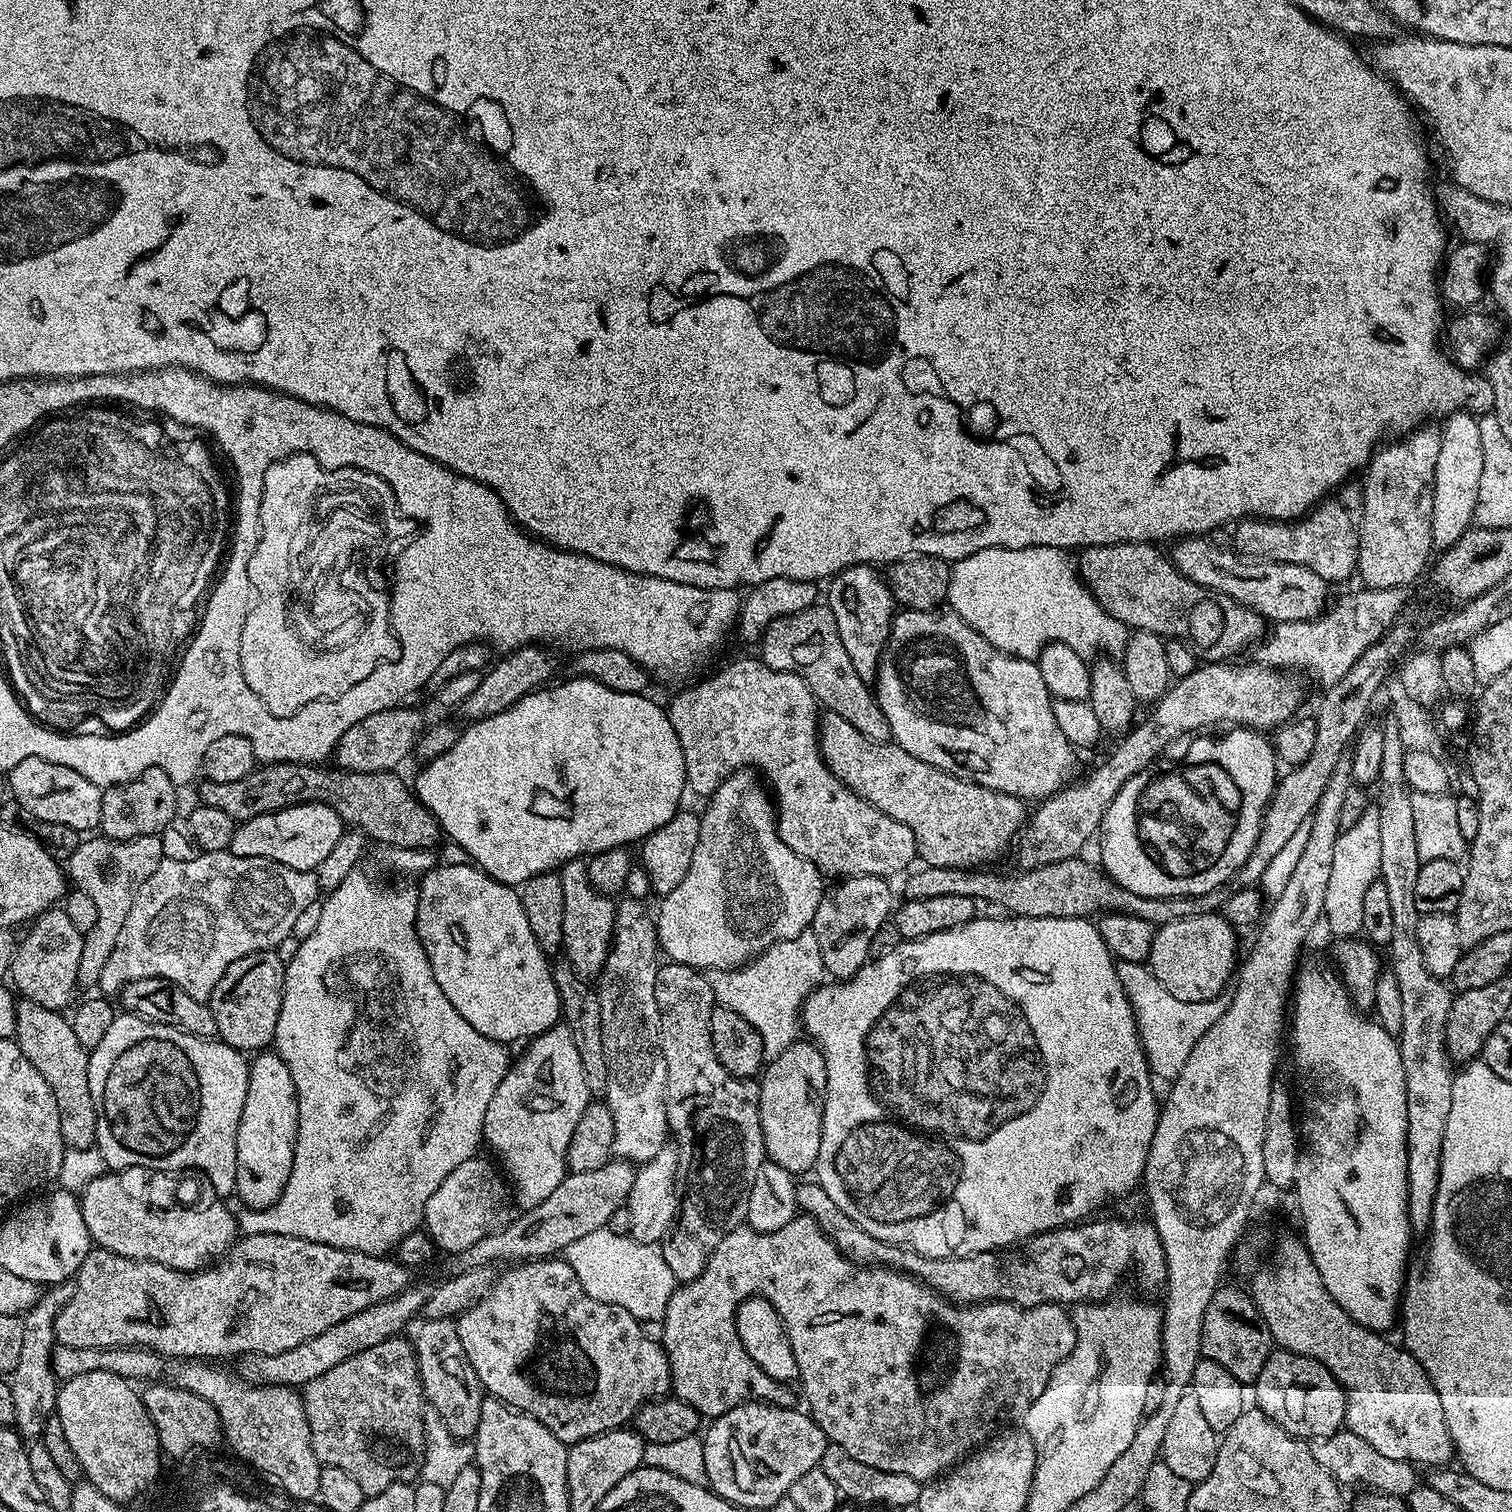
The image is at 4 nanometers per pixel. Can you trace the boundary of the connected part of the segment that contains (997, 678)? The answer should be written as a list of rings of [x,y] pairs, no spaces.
[[[900,610],[892,617],[892,629],[888,641],[884,643],[884,652],[880,655],[880,665],[876,667],[874,695],[882,714],[886,714],[886,722],[890,722],[892,740],[902,750],[914,754],[922,762],[930,762],[930,766],[938,766],[938,770],[954,774],[971,784],[989,788],[1002,794],[1017,796],[1025,802],[1046,800],[1056,792],[1073,783],[1072,775],[1076,772],[1077,749],[1062,734],[1058,726],[1058,718],[1054,718],[1052,701],[1054,697],[1046,690],[1046,681],[1042,678],[1042,670],[1036,660],[1023,660],[1017,656],[998,650],[965,620],[952,610],[933,610],[930,612],[913,612]]]

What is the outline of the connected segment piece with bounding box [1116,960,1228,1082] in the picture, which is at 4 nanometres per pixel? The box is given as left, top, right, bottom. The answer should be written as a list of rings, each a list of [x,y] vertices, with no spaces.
[[[1119,961],[1116,973],[1136,1019],[1136,1029],[1144,1045],[1144,1055],[1148,1058],[1149,1073],[1157,1081],[1171,1081],[1182,1070],[1182,1066],[1186,1066],[1186,1058],[1190,1058],[1190,1050],[1194,1050],[1196,1038],[1214,1020],[1222,1018],[1223,1012],[1228,1009],[1228,1000],[1219,995],[1207,1004],[1182,1004],[1178,998],[1162,994],[1160,983],[1143,963]]]

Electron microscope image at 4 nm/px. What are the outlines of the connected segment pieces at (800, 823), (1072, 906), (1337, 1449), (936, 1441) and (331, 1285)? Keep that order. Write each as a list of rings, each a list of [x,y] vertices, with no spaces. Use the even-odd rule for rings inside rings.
[[[759,658],[736,660],[709,680],[678,693],[666,704],[666,711],[674,734],[678,734],[678,742],[682,742],[687,787],[691,791],[693,788],[701,798],[711,796],[730,773],[755,770],[774,793],[774,807],[778,813],[776,833],[794,854],[814,862],[821,873],[836,876],[834,878],[858,875],[892,878],[895,872],[913,867],[912,860],[917,859],[917,854],[910,826],[902,826],[902,822],[890,818],[890,814],[882,814],[882,810],[854,794],[828,769],[820,756],[822,712],[807,680],[798,674],[774,670]]]
[[[1076,857],[1074,859],[1064,859],[1062,862],[1050,863],[1044,867],[1038,867],[1033,869],[1027,869],[1021,872],[1017,872],[1018,874],[1014,876],[1004,876],[1002,874],[996,874],[994,872],[988,872],[992,870],[987,870],[984,868],[950,868],[950,867],[923,867],[922,870],[916,872],[913,871],[910,875],[912,875],[906,882],[904,886],[904,898],[909,900],[917,900],[918,898],[930,898],[930,897],[941,897],[942,894],[960,894],[962,897],[970,897],[978,902],[983,902],[983,900],[988,900],[994,904],[998,904],[1006,909],[1004,909],[1007,913],[1015,916],[1022,917],[1078,917],[1080,919],[1087,919],[1100,913],[1109,913],[1109,912],[1118,912],[1122,913],[1124,916],[1132,916],[1136,918],[1142,918],[1143,921],[1150,922],[1153,926],[1159,926],[1162,924],[1168,924],[1170,921],[1181,920],[1186,917],[1197,917],[1198,914],[1208,914],[1215,912],[1217,913],[1224,904],[1225,893],[1220,890],[1214,890],[1207,892],[1206,894],[1198,895],[1198,896],[1142,896],[1136,895],[1133,891],[1126,890],[1124,887],[1114,883],[1111,877],[1105,875],[1105,873],[1099,868],[1094,868],[1090,863],[1084,861],[1083,857]]]
[[[1341,1430],[1330,1434],[1326,1438],[1311,1441],[1310,1447],[1314,1454],[1314,1462],[1326,1469],[1341,1486],[1353,1484],[1358,1490],[1367,1490],[1369,1493],[1380,1493],[1407,1498],[1410,1490],[1414,1490],[1418,1483],[1417,1469],[1407,1460],[1391,1460],[1386,1454],[1378,1454],[1370,1442],[1358,1438],[1358,1434]]]
[[[797,1214],[782,1230],[777,1232],[755,1232],[752,1228],[741,1226],[730,1230],[722,1242],[718,1242],[718,1250],[710,1254],[710,1258],[704,1267],[704,1273],[698,1278],[681,1283],[674,1290],[670,1302],[666,1306],[664,1315],[664,1353],[668,1355],[668,1365],[672,1371],[672,1392],[675,1399],[686,1402],[698,1410],[701,1417],[715,1418],[734,1410],[734,1406],[759,1402],[761,1404],[778,1404],[788,1406],[793,1403],[792,1388],[779,1384],[770,1374],[758,1370],[758,1362],[746,1354],[746,1346],[742,1346],[742,1338],[738,1338],[738,1330],[730,1332],[730,1314],[726,1314],[726,1284],[724,1292],[720,1290],[720,1284],[712,1286],[710,1282],[732,1282],[732,1266],[760,1266],[768,1264],[768,1272],[764,1268],[756,1268],[756,1288],[752,1288],[752,1296],[764,1296],[778,1310],[786,1326],[786,1334],[790,1338],[790,1346],[794,1350],[794,1358],[798,1362],[798,1374],[800,1375],[799,1387],[804,1387],[804,1400],[807,1411],[813,1420],[824,1432],[825,1438],[831,1443],[842,1446],[850,1458],[857,1462],[866,1462],[866,1466],[874,1466],[874,1470],[886,1470],[890,1474],[907,1474],[921,1482],[936,1479],[937,1476],[949,1471],[953,1466],[960,1463],[965,1456],[985,1443],[1001,1427],[1000,1420],[1019,1421],[1030,1410],[1034,1398],[1044,1395],[1046,1382],[1052,1380],[1052,1371],[1068,1357],[1070,1350],[1076,1348],[1076,1331],[1074,1322],[1067,1307],[1059,1304],[1039,1304],[1033,1308],[1020,1308],[1017,1304],[1007,1304],[1001,1300],[993,1300],[991,1304],[970,1304],[961,1306],[953,1304],[951,1300],[945,1300],[940,1293],[932,1288],[927,1288],[920,1281],[905,1276],[904,1273],[894,1268],[882,1268],[879,1266],[865,1266],[856,1264],[852,1260],[846,1260],[840,1252],[836,1251],[834,1242],[814,1222],[814,1218]],[[921,1364],[926,1371],[920,1373],[916,1367]]]
[[[258,1230],[253,1236],[241,1235],[236,1243],[224,1253],[219,1263],[215,1266],[205,1266],[199,1272],[179,1272],[170,1266],[162,1266],[149,1260],[131,1260],[96,1246],[89,1252],[86,1262],[82,1262],[82,1266],[77,1270],[74,1277],[76,1289],[74,1287],[71,1289],[68,1301],[64,1303],[62,1310],[58,1314],[56,1319],[56,1342],[71,1348],[81,1348],[82,1346],[148,1348],[152,1352],[159,1352],[161,1356],[169,1358],[202,1360],[205,1362],[224,1362],[227,1356],[243,1358],[249,1354],[254,1356],[274,1354],[277,1356],[282,1354],[284,1350],[294,1350],[294,1346],[302,1346],[302,1342],[310,1342],[310,1338],[318,1338],[318,1334],[330,1330],[330,1326],[338,1326],[338,1322],[342,1322],[378,1302],[400,1295],[405,1288],[409,1287],[410,1279],[408,1280],[408,1276],[410,1276],[409,1269],[405,1268],[395,1258],[371,1256],[365,1252],[326,1246],[322,1242],[310,1242],[306,1238],[290,1238],[282,1234],[268,1234],[265,1230]]]

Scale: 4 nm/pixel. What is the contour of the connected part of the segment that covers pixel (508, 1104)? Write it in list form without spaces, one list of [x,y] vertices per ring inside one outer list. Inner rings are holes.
[[[558,1022],[540,1036],[533,1036],[527,1041],[525,1048],[528,1049],[517,1060],[515,1057],[509,1063],[508,1073],[502,1078],[502,1082],[498,1082],[494,1098],[490,1098],[484,1119],[483,1138],[483,1143],[487,1147],[489,1144],[496,1151],[495,1159],[503,1175],[510,1181],[515,1203],[517,1200],[524,1210],[545,1201],[565,1178],[568,1172],[570,1138],[574,1138],[574,1126],[578,1126],[578,1118],[582,1118],[590,1102],[586,1078],[582,1074],[582,1061],[578,1059],[572,1032],[564,1023]]]

